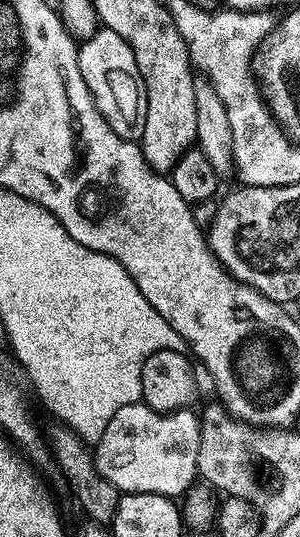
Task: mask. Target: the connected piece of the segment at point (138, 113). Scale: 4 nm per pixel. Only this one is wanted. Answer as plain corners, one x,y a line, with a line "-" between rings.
99,28
91,38
85,39
78,46
78,63
80,64
80,76
84,76
84,84
88,84
88,92
92,92
92,100
108,120
108,128
116,132
126,142
141,143
144,136
144,120
148,120
148,92
144,88
144,76
140,76
140,68
136,68
136,56
132,48
124,40
124,36
116,36
116,32
105,28

